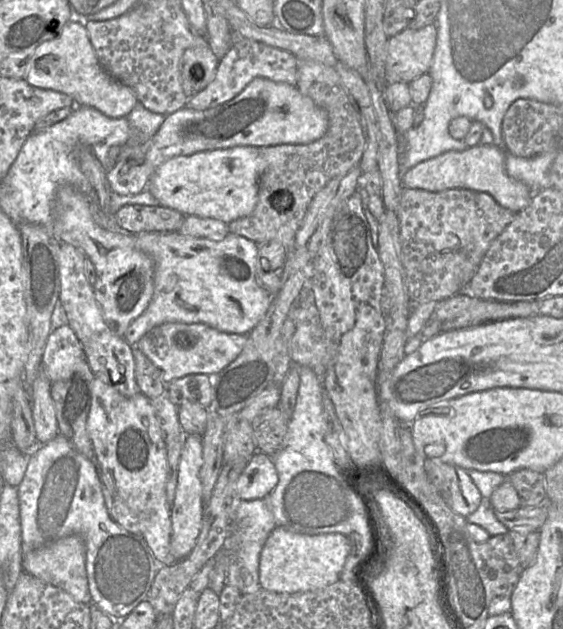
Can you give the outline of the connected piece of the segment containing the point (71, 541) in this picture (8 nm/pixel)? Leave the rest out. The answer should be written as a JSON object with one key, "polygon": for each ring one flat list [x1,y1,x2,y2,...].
{"polygon":[[69,535,24,554,23,572,62,589,76,602,92,604,86,572,86,544,79,535]]}

